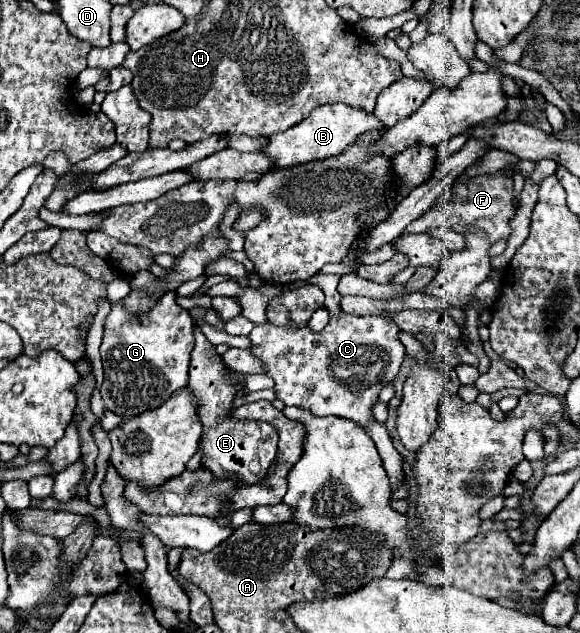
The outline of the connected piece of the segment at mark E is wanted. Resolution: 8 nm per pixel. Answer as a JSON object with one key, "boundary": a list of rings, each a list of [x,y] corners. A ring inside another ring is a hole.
{"boundary":[[[195,327],[195,349],[191,353],[191,369],[189,369],[189,389],[195,393],[201,403],[199,421],[203,425],[201,437],[201,465],[209,469],[217,479],[231,477],[245,485],[255,485],[263,481],[269,471],[269,465],[277,453],[279,433],[271,423],[265,421],[247,421],[233,419],[233,401],[237,395],[245,395],[245,387],[239,381],[229,377],[229,369],[223,363],[221,355],[207,341],[207,337]]]}

